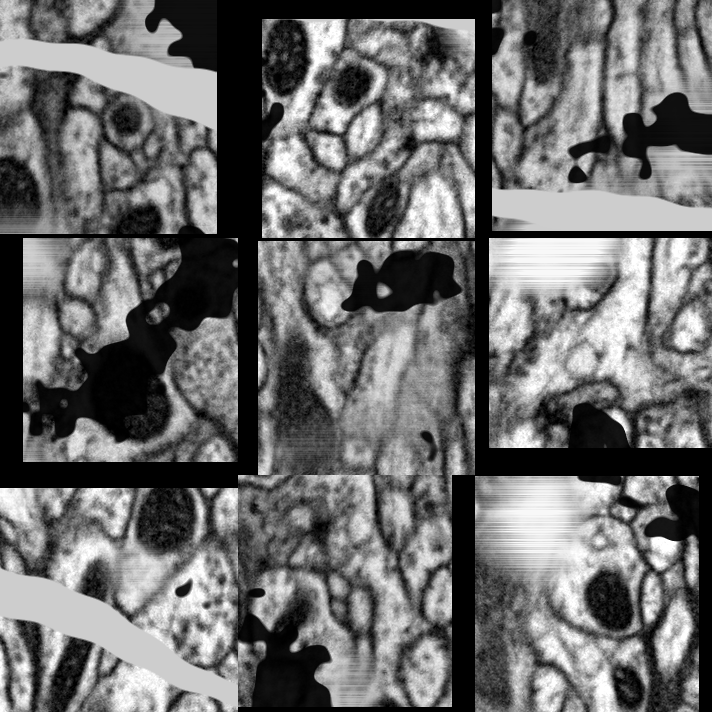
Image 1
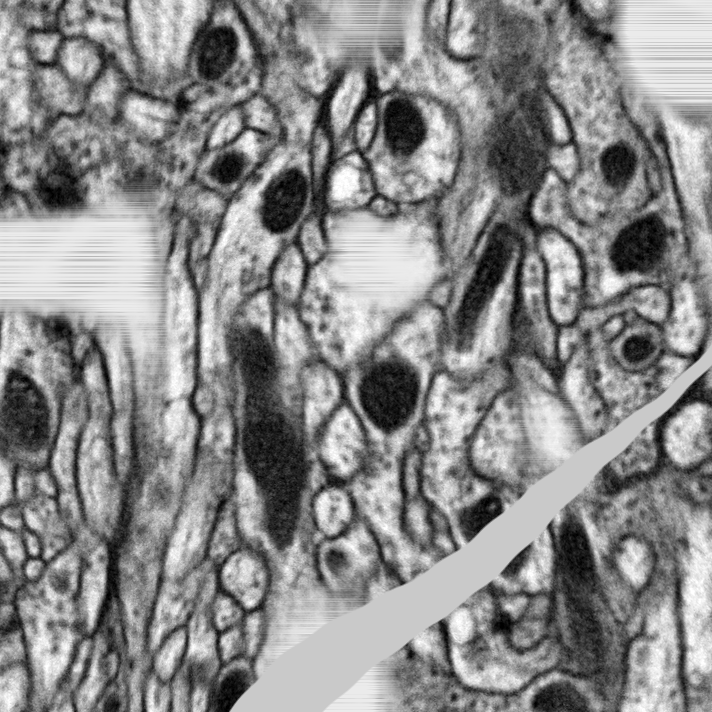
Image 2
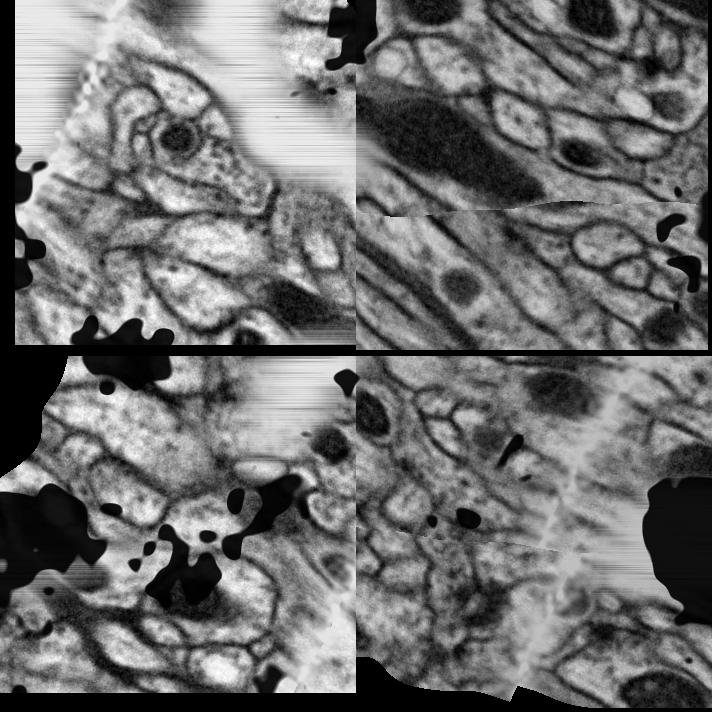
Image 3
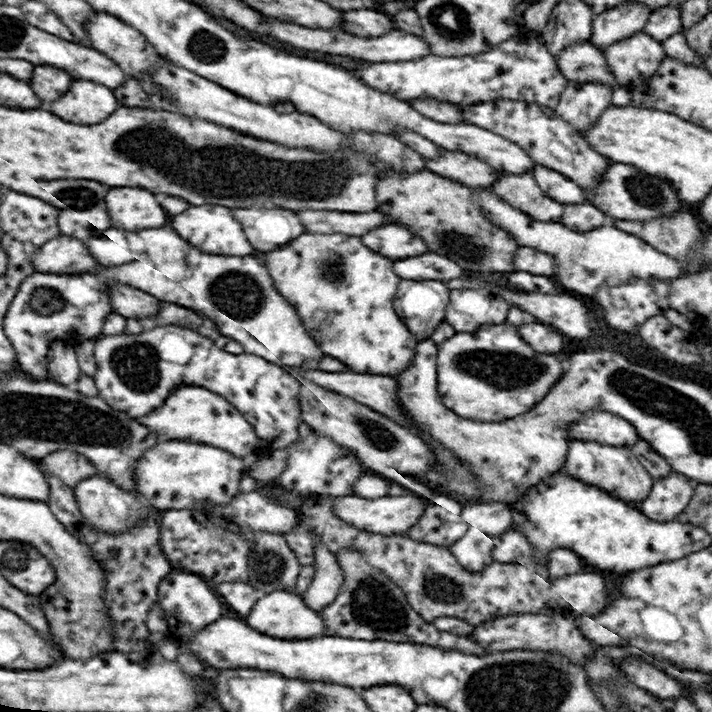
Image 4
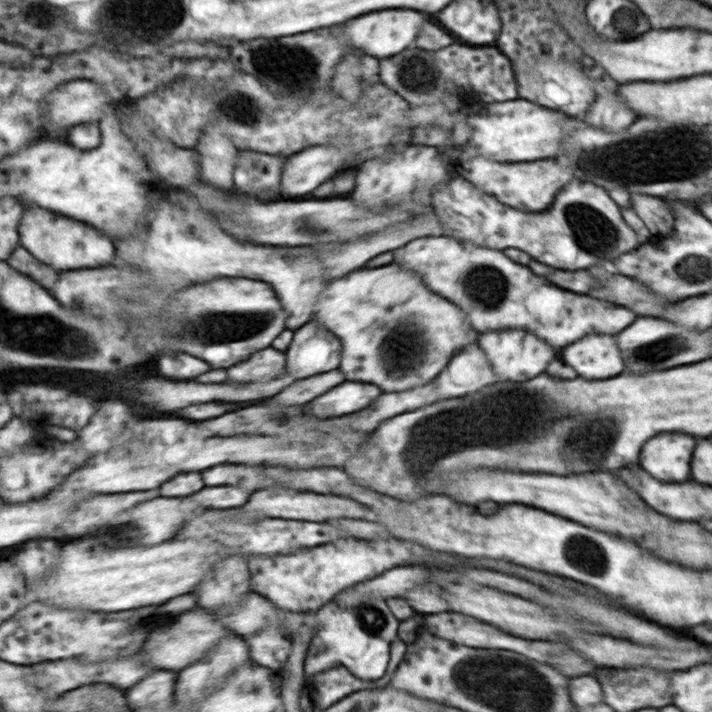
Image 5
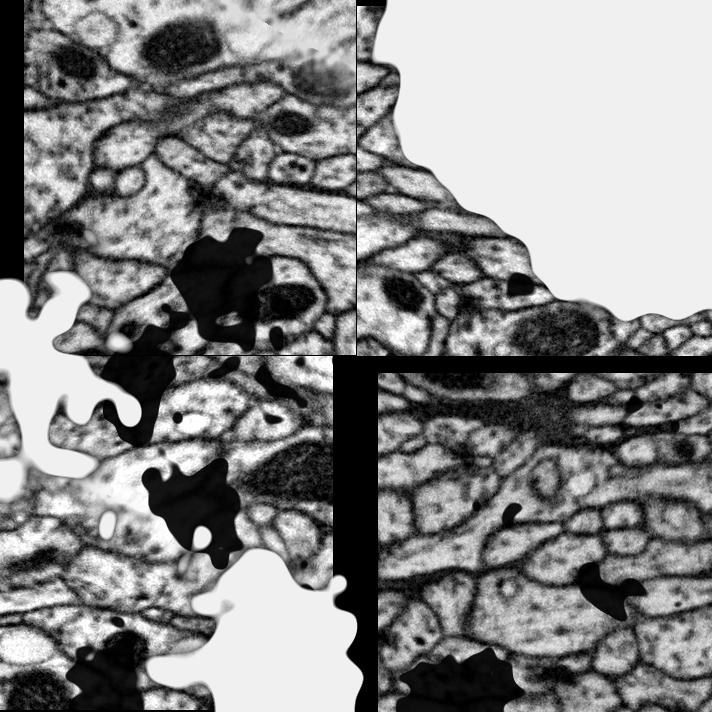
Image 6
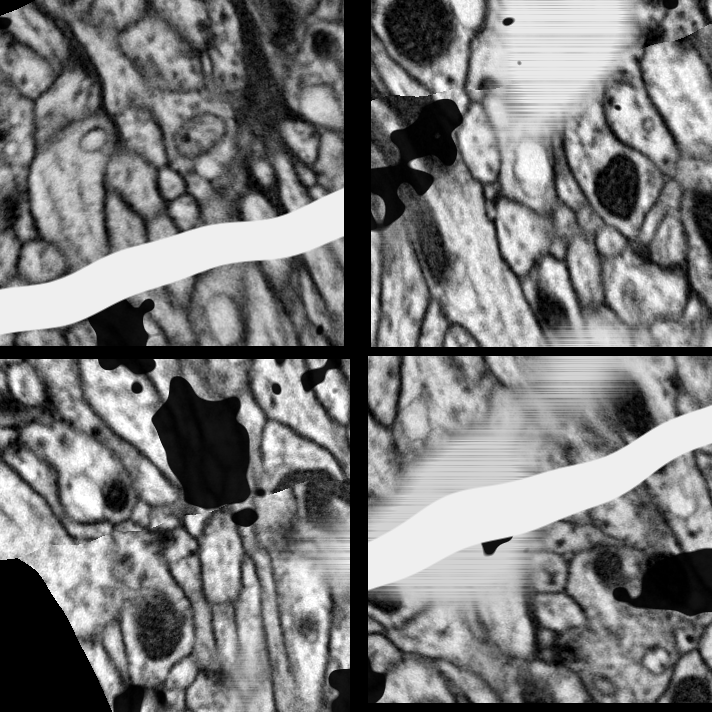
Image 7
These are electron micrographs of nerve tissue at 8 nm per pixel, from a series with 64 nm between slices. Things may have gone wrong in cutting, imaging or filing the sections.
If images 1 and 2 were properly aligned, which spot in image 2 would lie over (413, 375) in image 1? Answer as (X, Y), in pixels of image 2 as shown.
(166, 515)

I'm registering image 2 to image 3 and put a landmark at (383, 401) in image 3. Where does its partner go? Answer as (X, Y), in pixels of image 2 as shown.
(237, 65)

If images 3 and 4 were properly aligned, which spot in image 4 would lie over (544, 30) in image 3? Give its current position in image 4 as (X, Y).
(170, 328)

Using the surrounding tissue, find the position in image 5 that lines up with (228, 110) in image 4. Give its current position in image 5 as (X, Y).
(536, 488)

